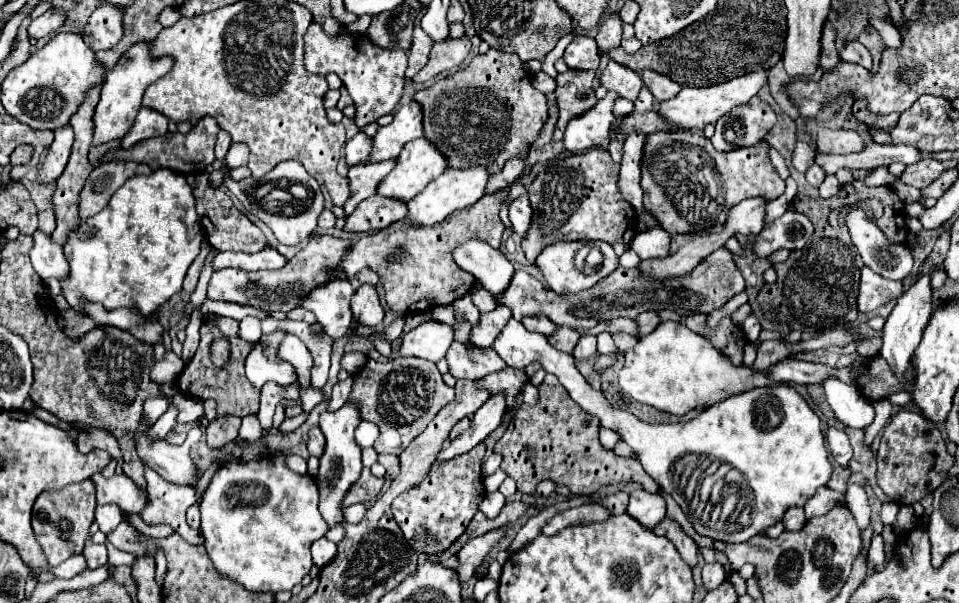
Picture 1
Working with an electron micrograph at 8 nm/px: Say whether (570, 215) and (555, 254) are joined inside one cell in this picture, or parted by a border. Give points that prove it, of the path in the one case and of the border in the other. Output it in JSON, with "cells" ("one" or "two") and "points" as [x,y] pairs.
{"cells":"two","points":[[536,266],[535,260],[537,256],[547,246],[560,241],[607,241],[613,245],[614,251],[619,257]]}

